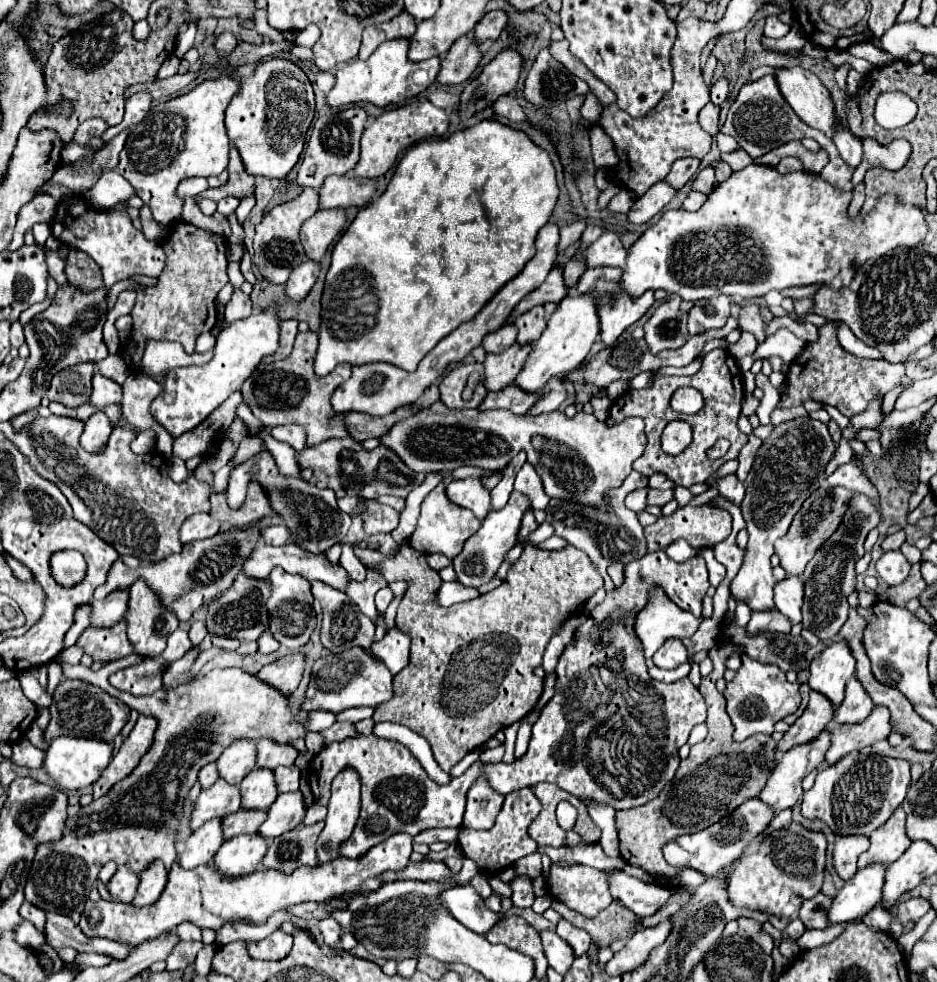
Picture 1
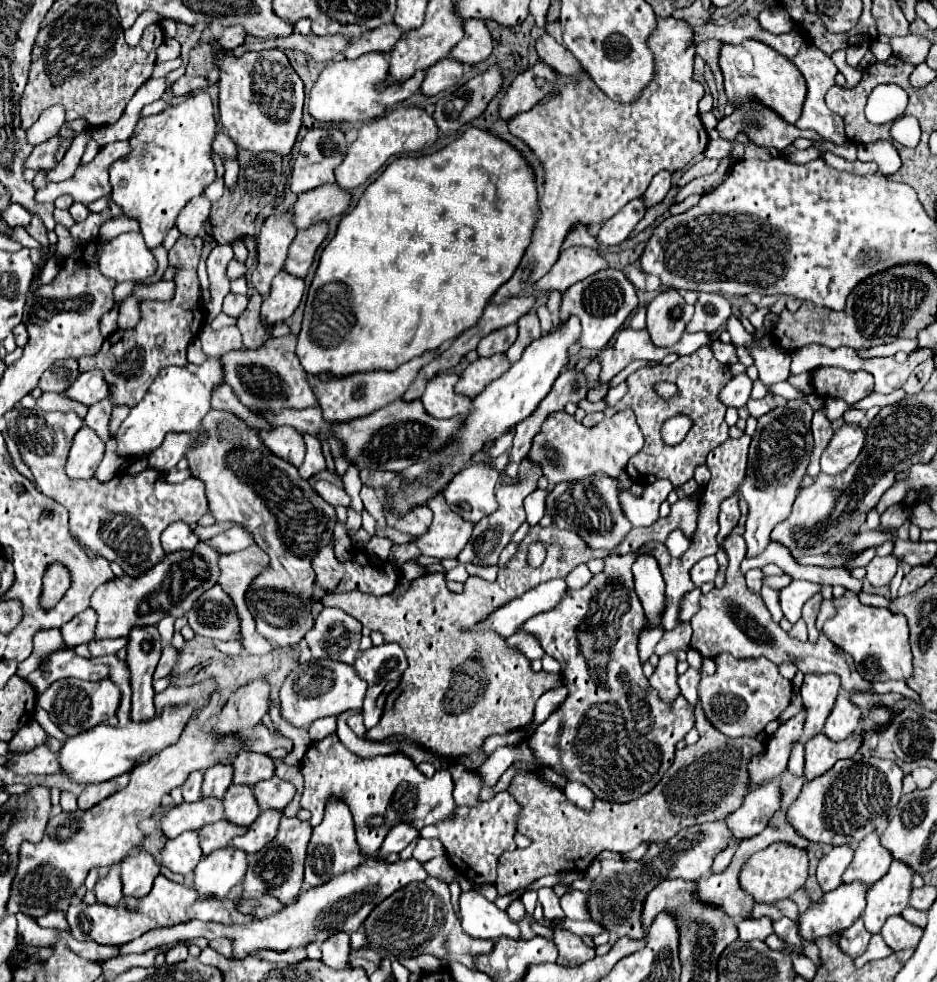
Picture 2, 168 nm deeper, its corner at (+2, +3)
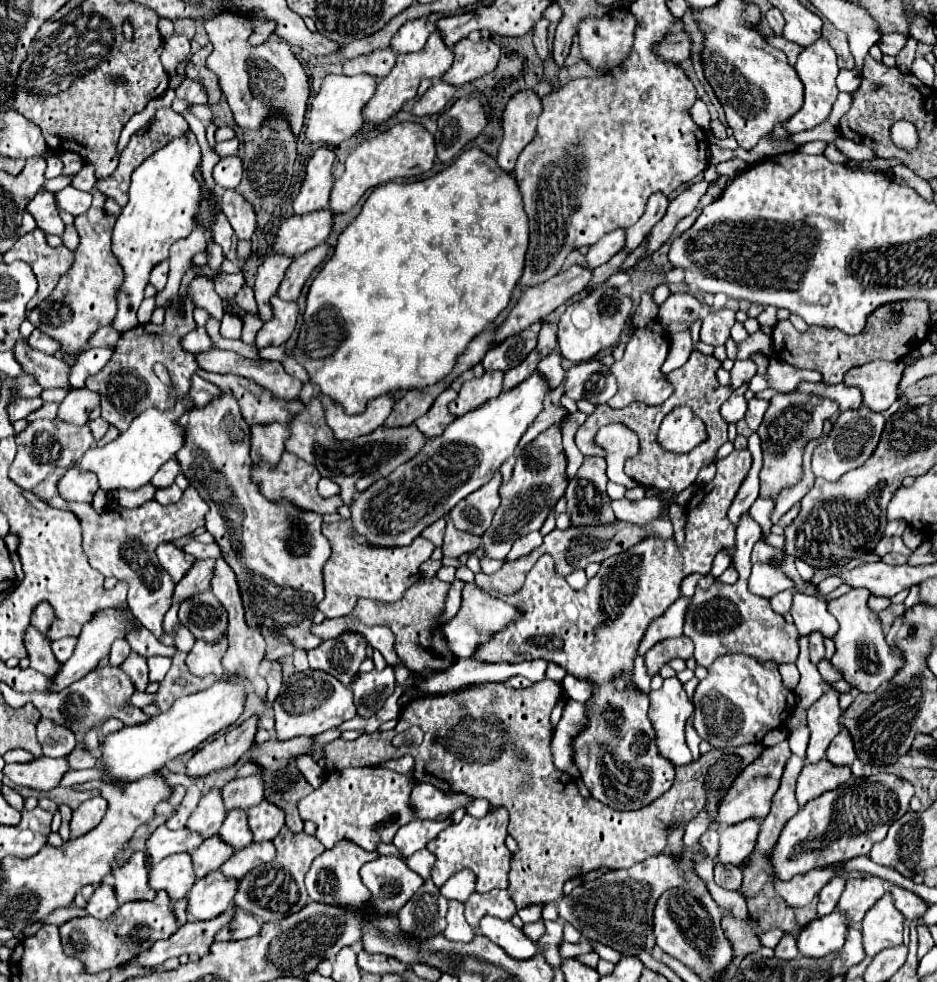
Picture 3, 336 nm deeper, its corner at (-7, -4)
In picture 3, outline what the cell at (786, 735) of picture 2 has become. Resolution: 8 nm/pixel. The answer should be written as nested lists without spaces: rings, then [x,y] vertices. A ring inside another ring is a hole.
[[[786,742],[776,744],[772,748],[764,748],[764,752],[736,776],[734,784],[722,796],[722,800],[718,802],[718,810],[714,814],[714,822],[732,826],[732,824],[744,822],[748,818],[764,820],[766,814],[770,812],[770,800],[772,800],[772,796],[778,790],[778,782],[782,778],[782,770],[784,770],[786,758],[790,758],[790,750],[788,750]]]

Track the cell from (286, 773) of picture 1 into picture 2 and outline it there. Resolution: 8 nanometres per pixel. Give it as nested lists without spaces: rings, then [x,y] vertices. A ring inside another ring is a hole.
[[[277,775],[271,779],[265,779],[255,785],[255,795],[257,801],[261,803],[261,811],[267,809],[283,809],[295,795],[293,783],[279,779]]]

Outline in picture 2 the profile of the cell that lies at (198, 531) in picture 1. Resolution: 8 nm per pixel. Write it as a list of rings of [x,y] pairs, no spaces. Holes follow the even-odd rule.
[[[177,521],[177,523],[171,523],[163,531],[161,543],[165,547],[165,553],[171,553],[171,551],[181,551],[181,549],[193,549],[199,543],[199,537],[187,523]]]

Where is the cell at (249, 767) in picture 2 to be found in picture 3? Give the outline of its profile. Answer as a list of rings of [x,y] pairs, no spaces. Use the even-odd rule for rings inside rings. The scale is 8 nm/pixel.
[[[256,774],[248,778],[230,780],[222,788],[222,802],[226,810],[234,810],[234,808],[250,810],[262,800],[264,800],[264,786],[262,786],[262,778],[258,778]]]

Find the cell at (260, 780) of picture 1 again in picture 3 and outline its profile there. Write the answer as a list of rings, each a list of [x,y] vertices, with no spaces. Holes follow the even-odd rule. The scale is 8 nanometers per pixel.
[[[230,810],[226,820],[222,822],[218,836],[222,842],[232,846],[234,850],[242,850],[250,844],[250,830],[246,826],[246,812],[244,810]]]

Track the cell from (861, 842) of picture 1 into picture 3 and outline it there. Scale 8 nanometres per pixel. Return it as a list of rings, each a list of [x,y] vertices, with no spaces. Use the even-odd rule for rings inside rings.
[[[834,878],[832,882],[828,882],[824,886],[824,890],[818,894],[818,906],[816,906],[818,916],[826,916],[826,914],[834,912],[836,902],[838,902],[842,890],[844,890],[844,884],[846,884],[844,878]]]

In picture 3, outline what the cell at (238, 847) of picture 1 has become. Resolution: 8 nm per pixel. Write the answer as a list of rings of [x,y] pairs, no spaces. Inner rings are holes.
[[[216,870],[214,874],[196,880],[188,892],[186,912],[194,920],[212,920],[230,908],[234,888],[238,888],[238,882],[228,882],[228,878],[222,878],[222,874]]]

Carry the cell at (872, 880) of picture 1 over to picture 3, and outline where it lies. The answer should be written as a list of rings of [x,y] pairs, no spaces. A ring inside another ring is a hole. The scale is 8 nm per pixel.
[[[838,912],[828,914],[826,918],[816,918],[808,926],[802,928],[796,948],[800,956],[806,958],[822,958],[840,946],[844,946],[846,938],[846,922]]]

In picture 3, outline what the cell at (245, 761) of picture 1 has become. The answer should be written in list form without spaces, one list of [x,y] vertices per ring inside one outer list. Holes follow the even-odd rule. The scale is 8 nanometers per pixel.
[[[210,790],[206,796],[202,796],[198,808],[186,822],[186,828],[198,832],[202,840],[212,838],[220,830],[220,824],[224,822],[226,810],[222,810],[222,800],[218,798],[218,794],[220,790]]]

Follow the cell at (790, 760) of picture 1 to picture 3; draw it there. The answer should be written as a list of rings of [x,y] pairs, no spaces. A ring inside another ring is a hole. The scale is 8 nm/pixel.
[[[746,820],[738,826],[720,828],[720,846],[718,846],[718,864],[740,866],[744,858],[754,850],[758,838],[760,822]]]

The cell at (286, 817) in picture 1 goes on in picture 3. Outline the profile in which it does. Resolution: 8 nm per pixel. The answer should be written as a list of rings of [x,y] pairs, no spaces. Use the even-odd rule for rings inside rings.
[[[262,842],[262,844],[250,844],[238,852],[232,854],[232,858],[220,866],[220,872],[230,880],[242,880],[252,868],[272,862],[274,860],[274,844]]]

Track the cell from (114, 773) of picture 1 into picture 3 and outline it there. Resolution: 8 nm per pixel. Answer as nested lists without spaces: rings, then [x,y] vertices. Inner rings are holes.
[[[94,796],[90,800],[86,800],[84,804],[80,804],[78,810],[74,810],[72,814],[72,822],[70,822],[70,838],[80,838],[86,832],[90,832],[92,828],[96,828],[106,812],[106,800],[102,796]]]

